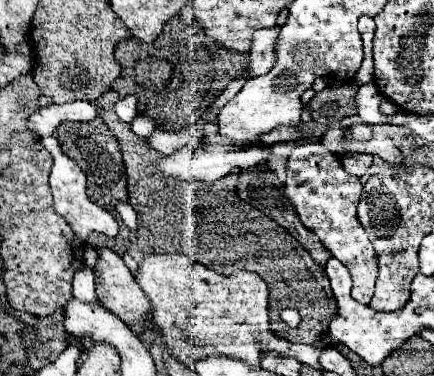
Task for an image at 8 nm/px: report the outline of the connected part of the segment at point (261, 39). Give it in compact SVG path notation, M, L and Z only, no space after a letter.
M270 28L270 30L260 30L254 34L250 52L248 52L248 64L246 64L246 72L252 76L260 76L270 72L272 64L274 64L274 42L278 36L278 28Z

